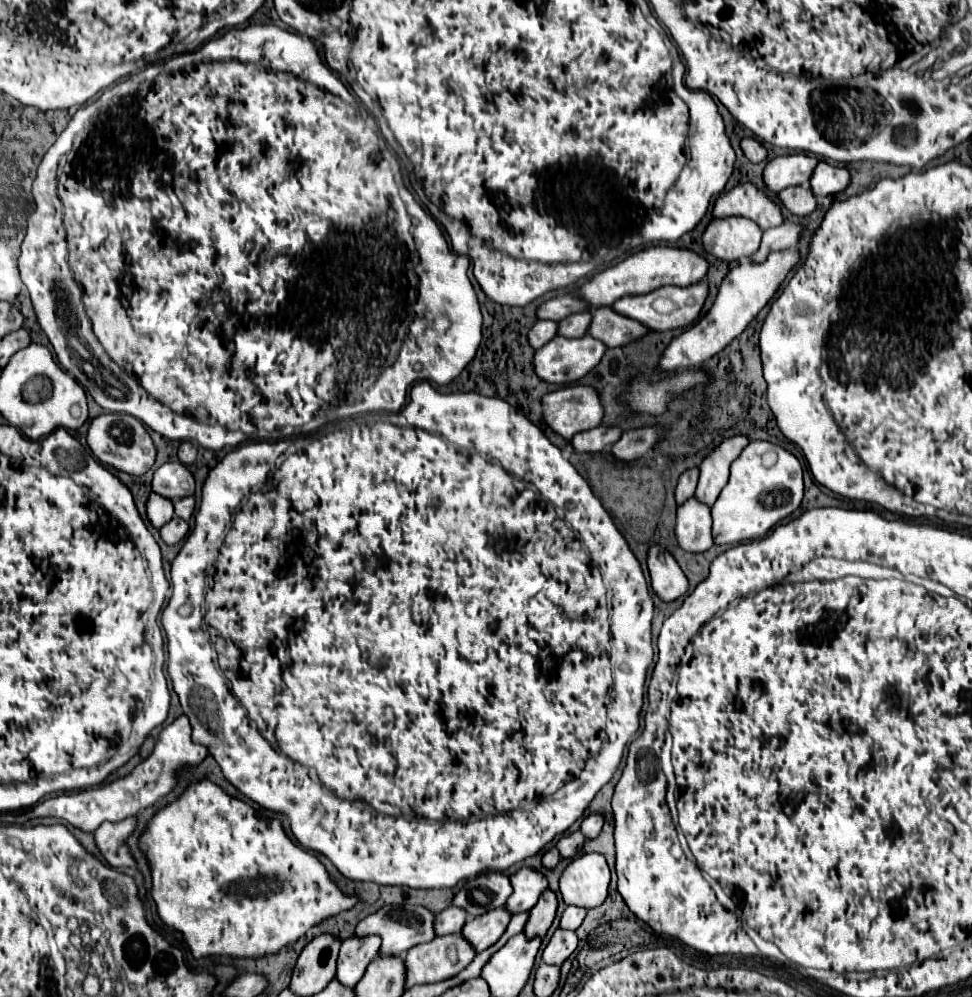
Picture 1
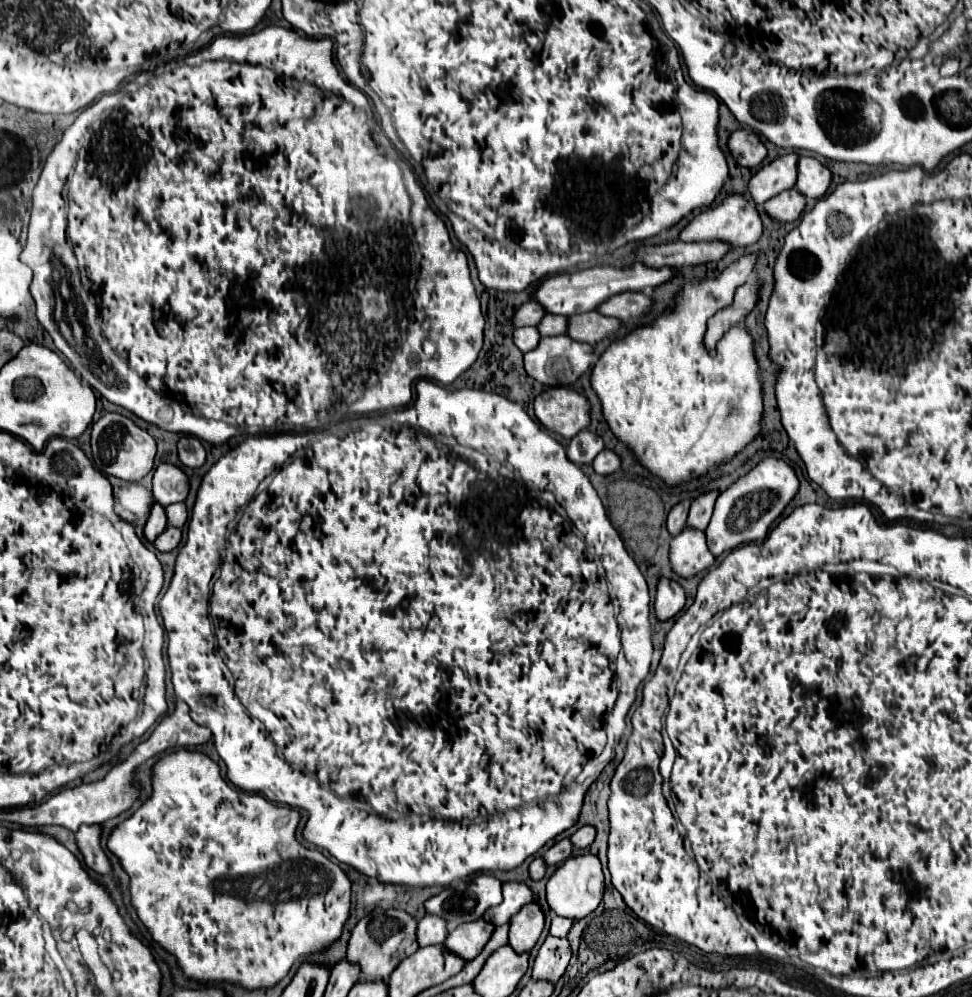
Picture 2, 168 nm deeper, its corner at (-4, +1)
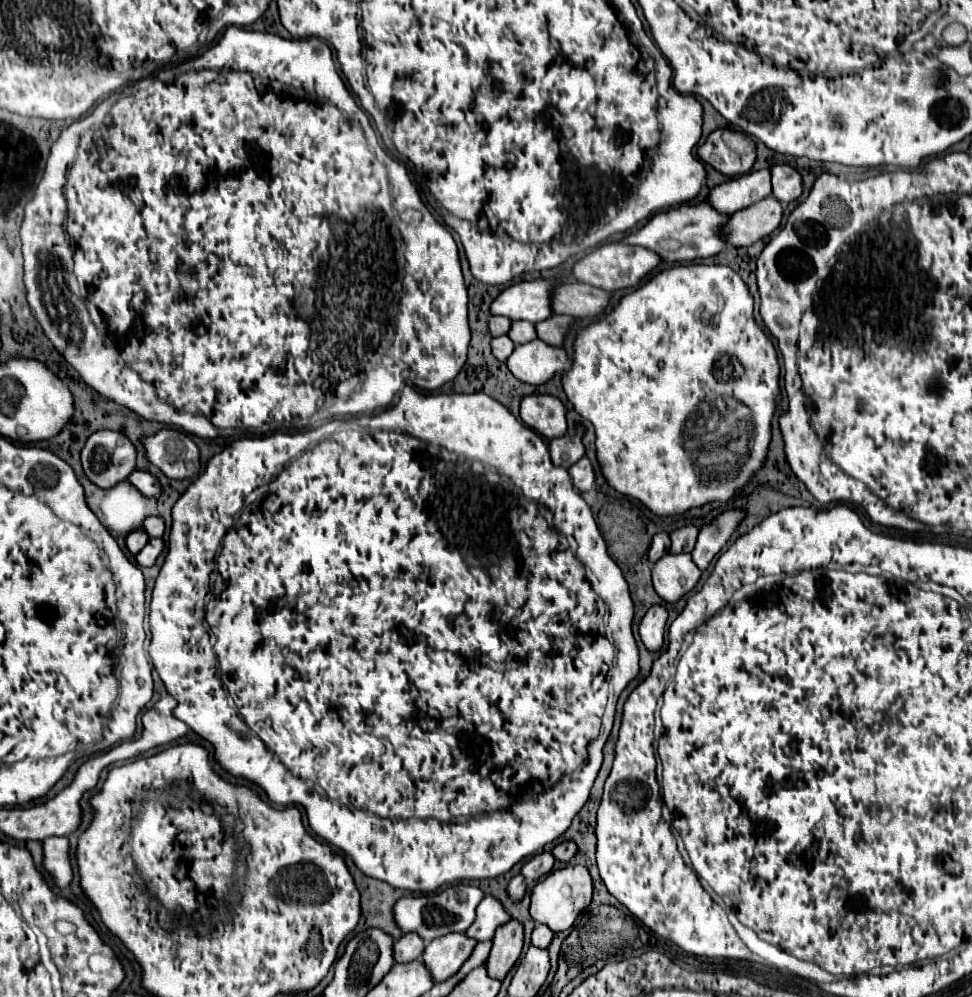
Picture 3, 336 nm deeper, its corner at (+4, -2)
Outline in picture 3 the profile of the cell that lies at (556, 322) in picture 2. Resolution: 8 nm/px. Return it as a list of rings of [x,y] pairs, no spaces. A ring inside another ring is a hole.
[[[513,321],[511,331],[507,333],[515,343],[529,343],[533,339],[537,339],[535,335],[535,325],[527,323],[527,321]]]

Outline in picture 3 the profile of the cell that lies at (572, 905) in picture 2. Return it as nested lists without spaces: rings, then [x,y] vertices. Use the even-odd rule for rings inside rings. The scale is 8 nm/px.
[[[567,865],[563,869],[551,871],[535,885],[531,893],[531,917],[537,923],[551,927],[553,931],[567,931],[575,923],[575,919],[589,907],[591,893],[593,893],[593,885],[587,867]]]

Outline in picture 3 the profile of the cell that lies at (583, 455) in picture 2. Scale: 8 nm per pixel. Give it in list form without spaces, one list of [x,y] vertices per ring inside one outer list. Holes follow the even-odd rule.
[[[565,435],[565,437],[549,441],[549,453],[551,453],[551,459],[555,465],[569,469],[573,463],[577,463],[585,455],[585,447],[583,447],[583,443]]]

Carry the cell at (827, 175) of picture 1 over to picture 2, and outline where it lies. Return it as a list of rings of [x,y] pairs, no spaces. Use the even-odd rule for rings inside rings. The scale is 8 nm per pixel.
[[[799,158],[797,162],[797,184],[795,188],[805,196],[805,198],[821,198],[825,196],[829,184],[831,184],[831,172],[815,158]]]

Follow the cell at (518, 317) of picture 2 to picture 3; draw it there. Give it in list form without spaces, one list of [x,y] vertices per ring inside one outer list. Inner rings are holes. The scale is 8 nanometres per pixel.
[[[491,317],[489,319],[489,333],[491,337],[499,337],[499,335],[507,335],[507,329],[511,327],[511,319],[507,317]]]

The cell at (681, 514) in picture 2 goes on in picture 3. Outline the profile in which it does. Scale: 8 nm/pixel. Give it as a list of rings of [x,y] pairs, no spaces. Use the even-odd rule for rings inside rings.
[[[657,533],[653,537],[653,543],[651,543],[651,549],[649,549],[649,561],[655,563],[657,559],[661,559],[671,547],[671,539],[669,539],[669,533]]]

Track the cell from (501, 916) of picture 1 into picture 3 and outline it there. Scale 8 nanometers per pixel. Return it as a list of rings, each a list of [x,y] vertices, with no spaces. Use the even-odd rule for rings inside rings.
[[[443,935],[439,939],[433,939],[427,947],[425,947],[425,953],[423,953],[423,961],[427,965],[427,969],[431,971],[433,979],[435,981],[445,981],[447,977],[455,975],[461,965],[467,961],[467,957],[471,955],[471,951],[475,949],[475,939],[467,939],[467,935]]]

